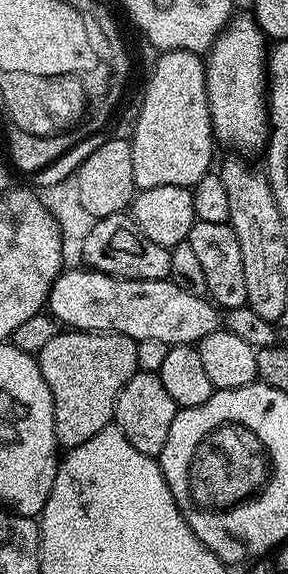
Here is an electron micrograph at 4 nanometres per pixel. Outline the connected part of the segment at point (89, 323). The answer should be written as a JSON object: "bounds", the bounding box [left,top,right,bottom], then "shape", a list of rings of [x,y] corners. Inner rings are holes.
{"bounds":[47,266,222,345],"shape":[[[87,266],[69,267],[60,273],[48,295],[47,311],[55,316],[61,325],[72,330],[102,332],[117,336],[129,336],[131,340],[158,338],[167,344],[195,345],[206,334],[217,331],[222,324],[222,316],[211,299],[186,294],[186,290],[174,286],[171,278],[166,280],[127,280],[110,274],[102,274]]]}

